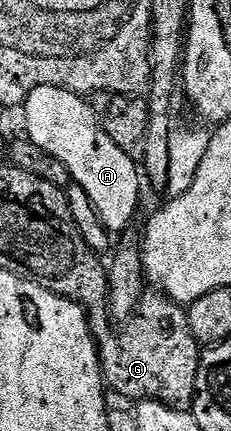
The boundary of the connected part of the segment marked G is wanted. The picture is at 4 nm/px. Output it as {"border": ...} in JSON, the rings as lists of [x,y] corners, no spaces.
{"border":[[[163,294],[153,295],[157,296],[142,295],[136,312],[120,329],[125,336],[121,350],[113,358],[99,356],[99,370],[107,370],[103,380],[112,391],[132,402],[158,400],[169,408],[185,410],[193,402],[199,345],[189,329],[186,309]]]}

